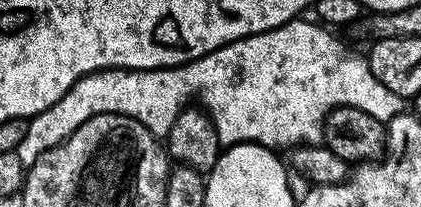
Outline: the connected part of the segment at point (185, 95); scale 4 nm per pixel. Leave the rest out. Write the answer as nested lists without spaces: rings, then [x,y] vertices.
[[[306,17],[291,19],[290,22],[280,25],[271,31],[265,31],[259,35],[249,35],[240,41],[232,41],[228,45],[224,45],[220,49],[216,49],[212,53],[208,53],[204,57],[192,60],[191,63],[185,63],[179,67],[161,67],[160,69],[152,69],[151,71],[97,71],[91,75],[85,75],[80,81],[76,81],[76,85],[72,85],[72,89],[68,89],[68,93],[64,93],[64,97],[60,97],[60,101],[56,101],[56,105],[52,105],[48,109],[44,109],[39,115],[33,116],[28,122],[28,133],[24,133],[24,141],[20,141],[17,152],[20,161],[26,168],[31,167],[38,157],[45,153],[48,149],[52,149],[56,145],[60,145],[72,133],[76,133],[76,129],[80,129],[80,125],[84,125],[84,121],[88,121],[93,115],[103,115],[104,113],[116,113],[124,117],[132,117],[136,121],[140,121],[140,125],[144,125],[151,131],[155,137],[165,137],[169,135],[172,129],[172,121],[176,121],[176,117],[187,110],[190,98],[195,95],[199,99],[201,106],[204,108],[210,120],[216,125],[216,133],[218,134],[218,142],[223,148],[234,147],[237,143],[259,143],[261,147],[269,147],[271,149],[279,149],[278,147],[286,147],[293,149],[299,145],[305,144],[321,144],[322,127],[326,124],[326,118],[330,111],[335,111],[337,107],[355,107],[364,113],[368,113],[372,117],[376,117],[376,121],[387,124],[391,119],[403,114],[404,100],[396,93],[392,93],[392,89],[385,87],[380,81],[376,81],[376,77],[372,77],[372,69],[370,68],[369,58],[362,57],[357,59],[356,56],[346,51],[346,47],[329,31],[329,26],[323,25],[321,22],[313,21],[309,23]]]

